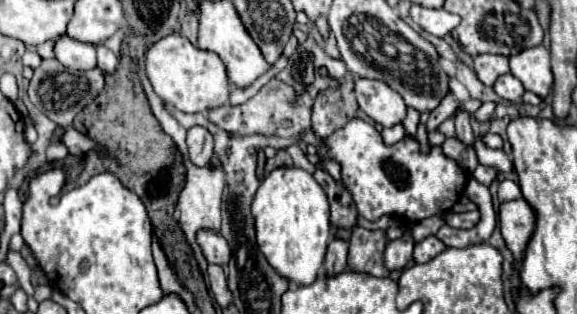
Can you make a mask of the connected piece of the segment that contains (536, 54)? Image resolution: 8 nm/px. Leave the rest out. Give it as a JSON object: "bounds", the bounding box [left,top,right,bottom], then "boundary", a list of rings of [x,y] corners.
{"bounds":[509,46,553,98],"boundary":[[[545,46],[525,48],[509,58],[511,74],[517,76],[525,90],[545,98],[553,86],[553,74],[549,64],[549,52]]]}

